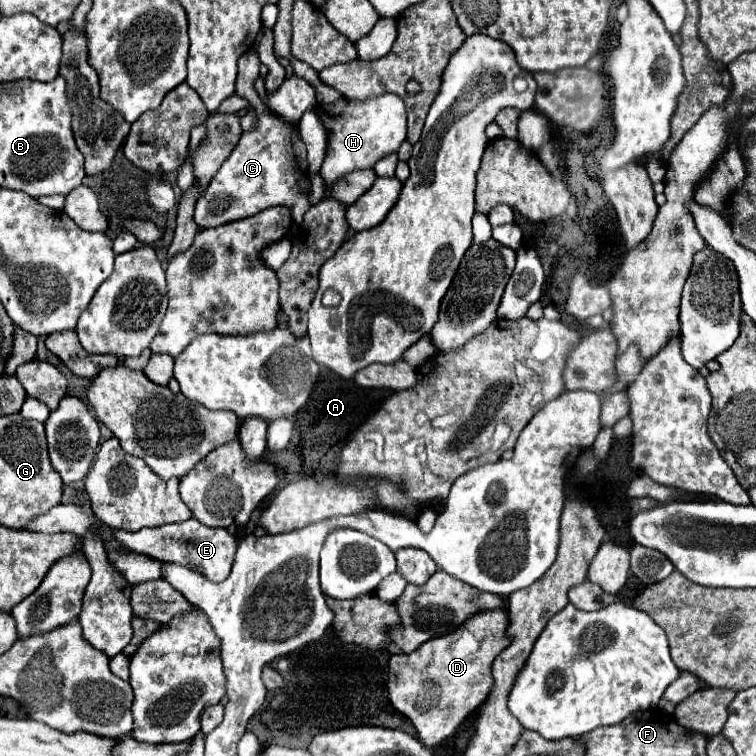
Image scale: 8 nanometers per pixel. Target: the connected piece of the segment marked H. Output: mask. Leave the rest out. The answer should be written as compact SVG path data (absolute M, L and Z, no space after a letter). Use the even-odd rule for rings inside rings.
M383 94L369 98L365 102L357 100L337 100L333 104L319 104L317 114L321 116L327 134L329 134L329 148L327 148L327 158L321 168L321 176L327 184L327 194L331 192L331 184L339 178L343 178L351 170L359 168L369 168L375 166L377 160L383 156L397 152L401 142L407 136L407 114L405 114L405 104L399 96L395 94Z

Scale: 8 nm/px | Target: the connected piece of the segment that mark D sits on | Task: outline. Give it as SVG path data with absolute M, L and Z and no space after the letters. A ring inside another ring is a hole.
M505 608L479 612L455 628L455 632L427 640L427 644L421 644L411 654L393 654L389 658L389 700L395 710L413 722L419 732L419 740L427 748L449 738L489 696L487 692L493 688L491 664L511 644L507 624L509 614ZM427 680L435 680L435 684L439 684L439 692L423 692L423 684L427 684Z

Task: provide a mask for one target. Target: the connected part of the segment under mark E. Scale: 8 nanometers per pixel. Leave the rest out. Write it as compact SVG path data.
M189 518L179 524L163 524L157 528L141 528L137 532L123 532L113 528L111 530L113 540L121 546L125 546L131 552L141 552L151 558L157 558L161 562L175 562L181 566L187 566L211 582L223 582L231 572L231 562L237 550L235 538L225 528L209 528L203 526L199 520Z

